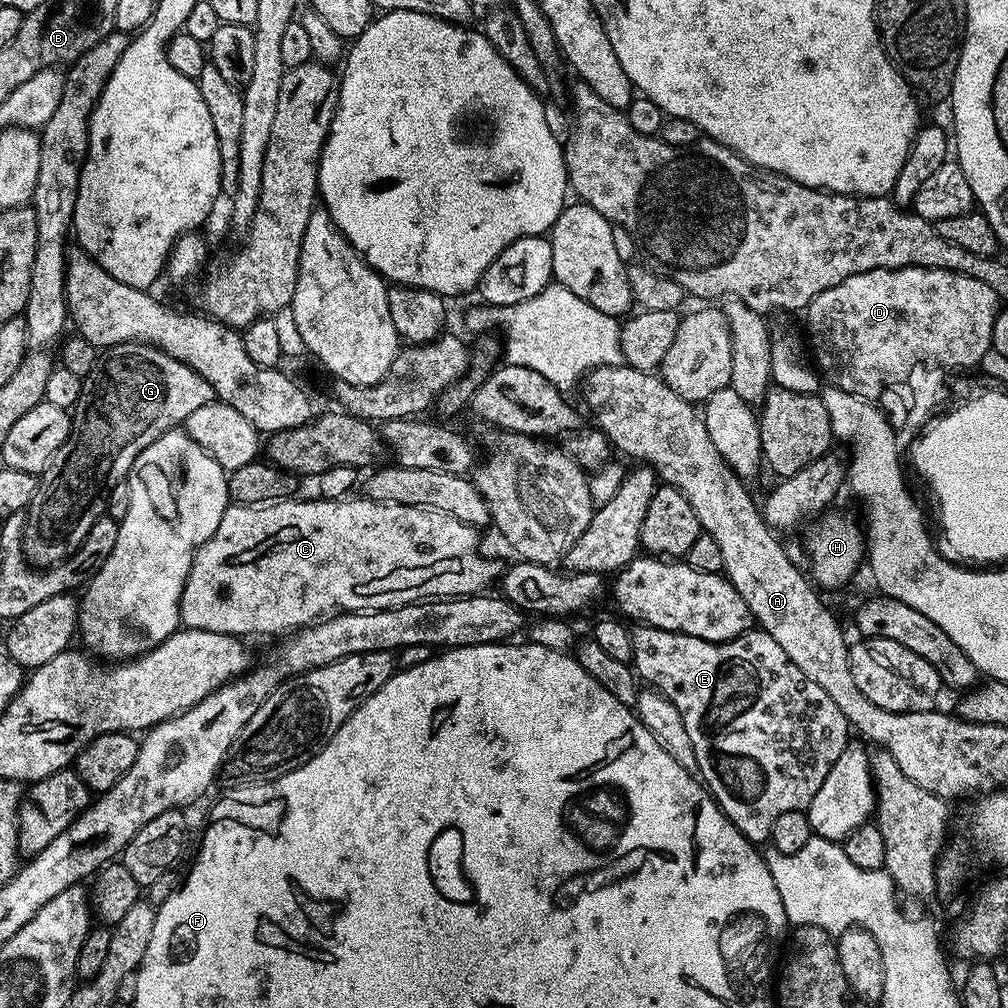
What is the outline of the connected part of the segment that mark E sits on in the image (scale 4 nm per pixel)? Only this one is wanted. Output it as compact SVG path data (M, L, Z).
M636 626L632 628L632 641L634 642L634 658L632 664L634 671L645 685L651 686L657 692L661 692L674 706L678 706L678 714L682 714L682 722L686 722L686 731L690 734L690 742L694 742L694 754L696 755L696 768L698 776L706 785L709 792L712 793L715 801L719 804L721 810L728 815L737 830L743 834L746 839L753 842L767 841L772 834L774 821L787 812L803 812L808 809L810 802L814 802L814 794L818 794L822 782L826 782L826 774L830 774L830 766L838 762L842 750L850 743L850 725L848 719L834 706L834 698L818 686L818 682L810 682L790 658L786 658L786 650L770 638L762 630L749 630L743 636L736 640L725 640L723 644L712 644L709 640L694 638L690 634L681 632L671 632L670 630L658 630L647 626Z

